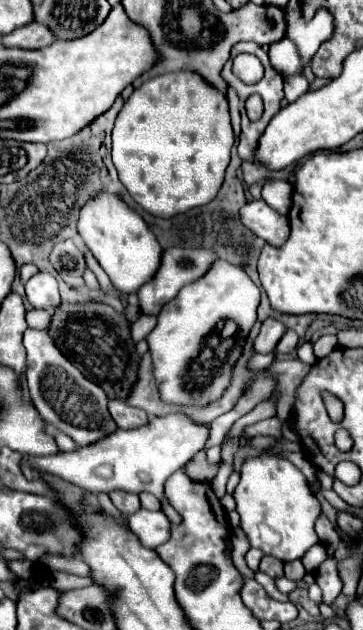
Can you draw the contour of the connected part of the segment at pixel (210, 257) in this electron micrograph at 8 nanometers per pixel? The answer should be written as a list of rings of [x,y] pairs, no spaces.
[[[174,247],[174,249],[164,251],[162,265],[160,265],[156,277],[138,289],[138,299],[140,299],[142,313],[144,315],[158,315],[160,309],[168,301],[172,301],[176,297],[176,293],[184,285],[188,285],[188,283],[196,281],[198,277],[202,277],[210,269],[210,265],[212,265],[214,259],[216,259],[216,255],[212,251],[206,251],[206,249],[182,249],[182,247],[178,249],[178,247]]]

